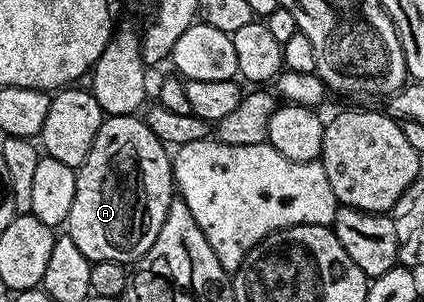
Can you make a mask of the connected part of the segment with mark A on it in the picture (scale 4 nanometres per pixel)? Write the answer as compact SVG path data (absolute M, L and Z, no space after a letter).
M114 114L102 121L95 136L95 144L91 144L91 152L87 152L87 160L76 167L76 172L75 201L71 204L67 236L75 240L75 248L79 248L79 252L83 252L90 263L103 260L122 264L136 263L138 258L145 255L147 248L155 244L155 236L159 236L167 208L175 197L173 163L166 144L155 136L144 117Z

